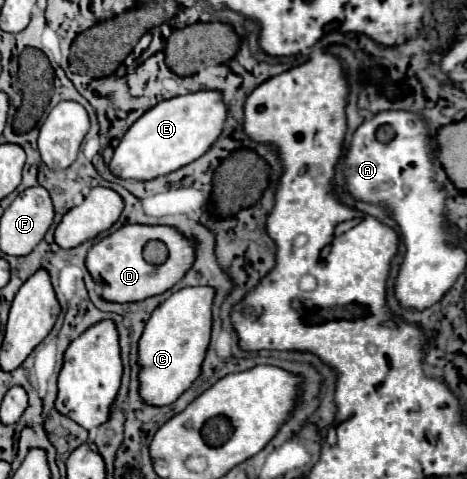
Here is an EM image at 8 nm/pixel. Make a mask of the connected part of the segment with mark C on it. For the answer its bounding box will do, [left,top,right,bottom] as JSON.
[138,287,214,403]

